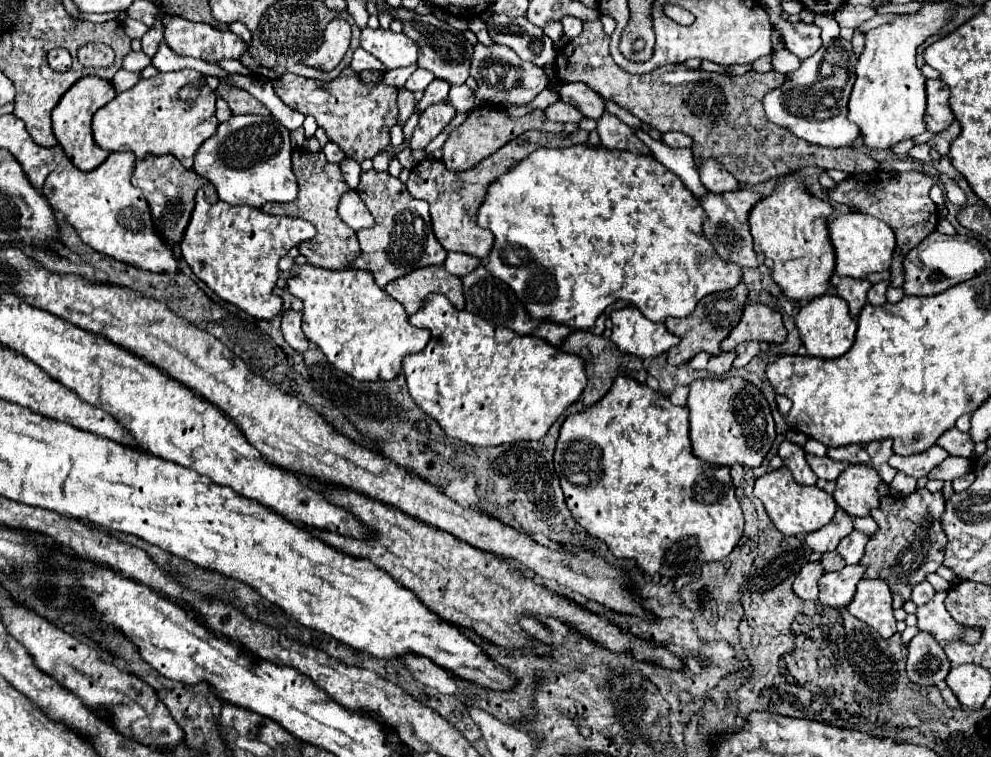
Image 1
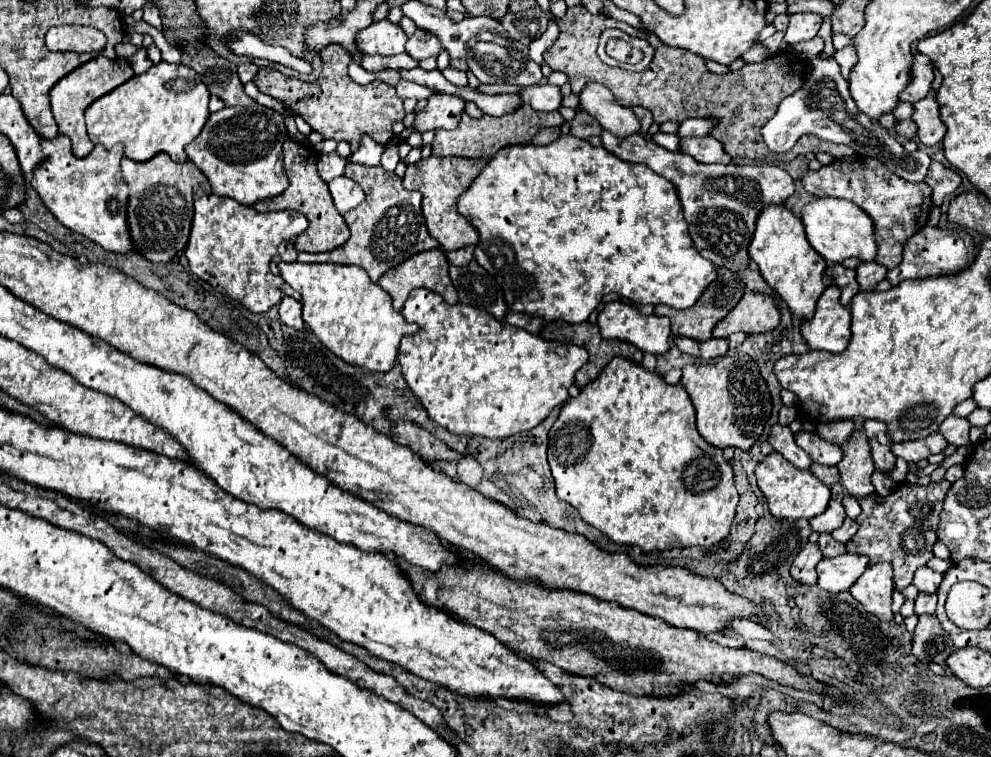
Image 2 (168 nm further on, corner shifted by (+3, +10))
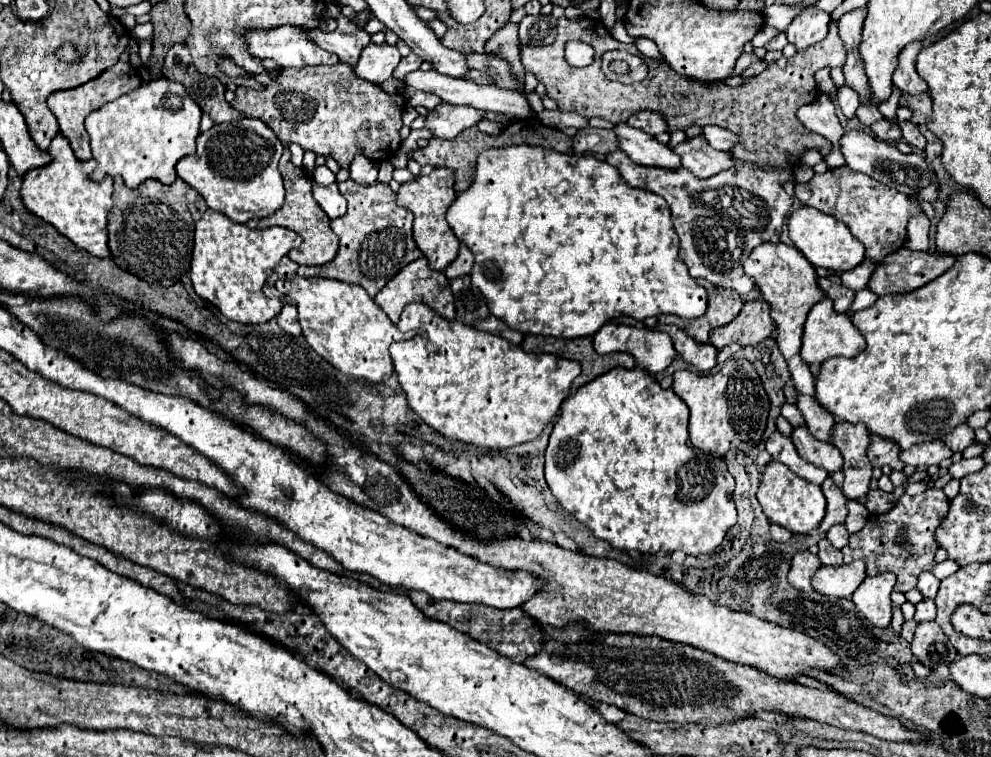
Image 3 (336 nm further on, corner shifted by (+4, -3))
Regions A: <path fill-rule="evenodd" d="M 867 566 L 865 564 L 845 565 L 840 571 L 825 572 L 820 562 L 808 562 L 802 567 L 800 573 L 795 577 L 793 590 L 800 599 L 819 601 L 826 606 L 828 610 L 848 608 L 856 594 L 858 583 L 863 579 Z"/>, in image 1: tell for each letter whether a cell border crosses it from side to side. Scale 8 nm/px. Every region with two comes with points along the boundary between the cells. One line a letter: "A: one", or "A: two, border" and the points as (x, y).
A: two, border (824, 571), (817, 581), (818, 599)

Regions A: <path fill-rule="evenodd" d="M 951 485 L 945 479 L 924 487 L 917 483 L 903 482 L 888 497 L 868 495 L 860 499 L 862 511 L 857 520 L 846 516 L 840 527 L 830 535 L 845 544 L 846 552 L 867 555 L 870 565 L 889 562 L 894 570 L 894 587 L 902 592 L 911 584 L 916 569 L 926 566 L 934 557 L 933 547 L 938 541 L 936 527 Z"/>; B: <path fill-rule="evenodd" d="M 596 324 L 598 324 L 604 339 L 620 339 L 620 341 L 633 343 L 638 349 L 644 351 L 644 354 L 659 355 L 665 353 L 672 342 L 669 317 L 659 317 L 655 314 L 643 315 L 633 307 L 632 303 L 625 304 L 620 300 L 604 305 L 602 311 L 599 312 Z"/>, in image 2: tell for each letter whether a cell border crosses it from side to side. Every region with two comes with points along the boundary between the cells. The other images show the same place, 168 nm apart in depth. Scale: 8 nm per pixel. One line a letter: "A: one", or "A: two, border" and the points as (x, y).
A: two, border (856, 520), (858, 525), (856, 530), (852, 537), (844, 543)
B: one

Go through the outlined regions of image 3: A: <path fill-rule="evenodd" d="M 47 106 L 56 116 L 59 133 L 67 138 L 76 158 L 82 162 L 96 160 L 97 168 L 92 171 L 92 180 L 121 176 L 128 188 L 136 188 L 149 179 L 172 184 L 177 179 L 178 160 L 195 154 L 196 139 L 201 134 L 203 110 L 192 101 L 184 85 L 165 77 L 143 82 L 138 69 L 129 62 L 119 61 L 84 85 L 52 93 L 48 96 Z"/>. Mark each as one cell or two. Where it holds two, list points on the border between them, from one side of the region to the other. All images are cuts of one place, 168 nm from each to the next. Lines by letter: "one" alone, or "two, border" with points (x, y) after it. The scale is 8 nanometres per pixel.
A: two, border (143, 82), (94, 109), (85, 118), (84, 126), (93, 158)

